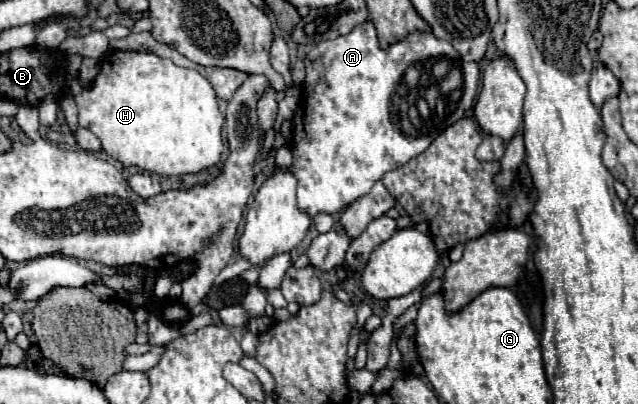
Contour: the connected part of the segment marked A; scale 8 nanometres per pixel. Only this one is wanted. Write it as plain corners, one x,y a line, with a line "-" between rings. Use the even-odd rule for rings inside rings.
371,21
357,25
347,35
317,43
305,57
305,69
307,77
293,117
291,149
293,173
299,181
297,205
311,217
321,211
333,215
345,209
361,195
367,195
385,173
421,155
441,131
467,113
475,103
481,81
479,65
463,61
451,43
437,39
431,31
413,31
403,41
381,49

